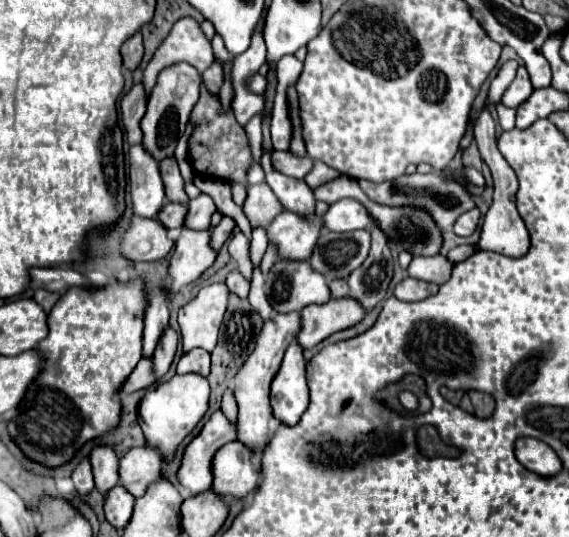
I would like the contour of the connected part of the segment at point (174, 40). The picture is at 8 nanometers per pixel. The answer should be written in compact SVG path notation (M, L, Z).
M193 17L179 19L173 25L167 39L155 51L155 57L151 57L147 69L143 71L143 87L147 91L147 97L155 87L159 73L167 69L167 65L187 61L191 67L205 71L213 63L213 59L215 57L213 57L211 43L201 31L201 25Z

